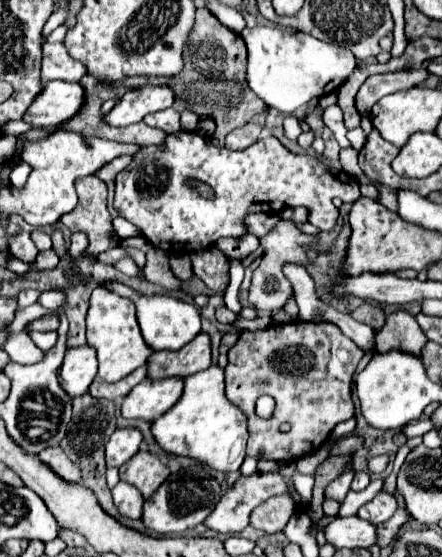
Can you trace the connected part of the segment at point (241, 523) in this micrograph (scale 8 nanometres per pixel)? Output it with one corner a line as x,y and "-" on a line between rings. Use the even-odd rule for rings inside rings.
257,472
257,474
251,474
251,476
239,476
235,480
235,484
231,488
227,488
225,496
221,498
217,510
205,520
205,524
215,530
215,532
221,532
221,534
239,534
243,532
247,526
249,526
249,516
251,516
251,510
255,506
259,506
261,502
265,502
267,498
271,496
277,496
277,494
291,494
293,502
295,502
295,510
305,510
305,506
301,504
301,498
297,494
297,490
289,490
289,484
287,480
281,476
281,474
265,474
265,472

